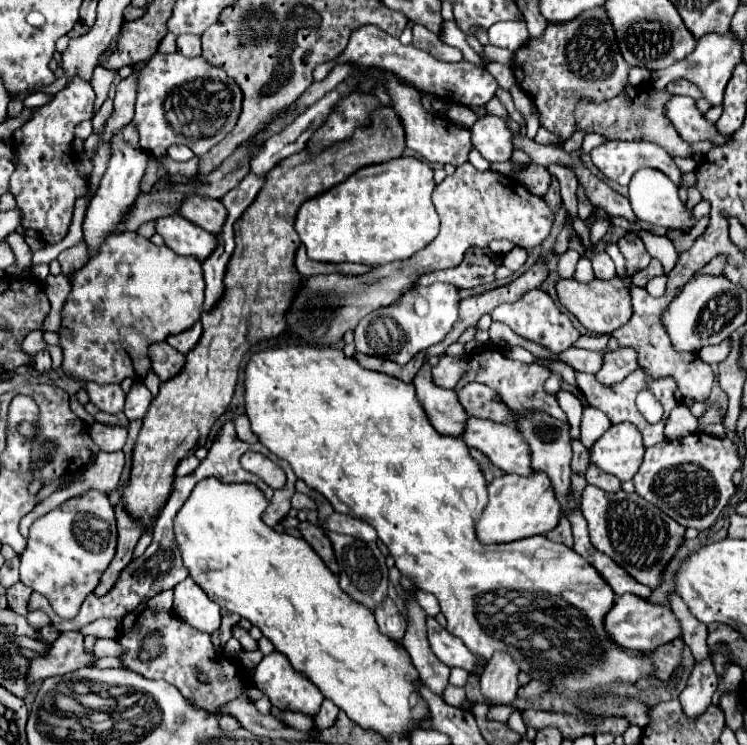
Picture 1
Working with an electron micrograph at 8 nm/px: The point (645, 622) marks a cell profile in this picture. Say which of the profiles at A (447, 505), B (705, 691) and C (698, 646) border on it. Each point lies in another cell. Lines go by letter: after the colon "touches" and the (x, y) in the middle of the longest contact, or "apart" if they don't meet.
A: touches (610, 638)
B: apart
C: touches (678, 621)

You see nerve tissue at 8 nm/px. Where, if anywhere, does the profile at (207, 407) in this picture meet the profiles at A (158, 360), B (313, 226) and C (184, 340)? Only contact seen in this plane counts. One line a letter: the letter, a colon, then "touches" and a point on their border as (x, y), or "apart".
A: touches (177, 373)
B: touches (331, 187)
C: touches (200, 337)

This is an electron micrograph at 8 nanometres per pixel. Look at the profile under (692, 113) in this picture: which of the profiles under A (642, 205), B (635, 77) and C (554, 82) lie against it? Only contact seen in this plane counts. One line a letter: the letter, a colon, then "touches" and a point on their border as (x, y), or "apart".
A: apart
B: apart
C: apart

